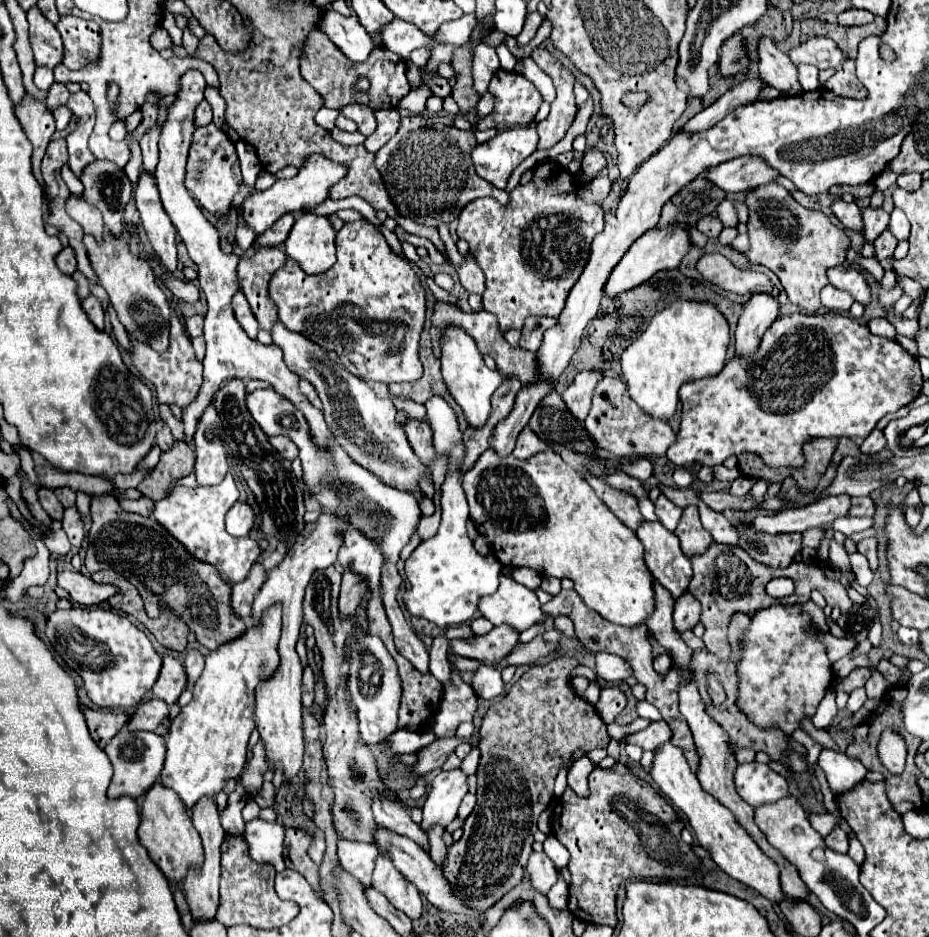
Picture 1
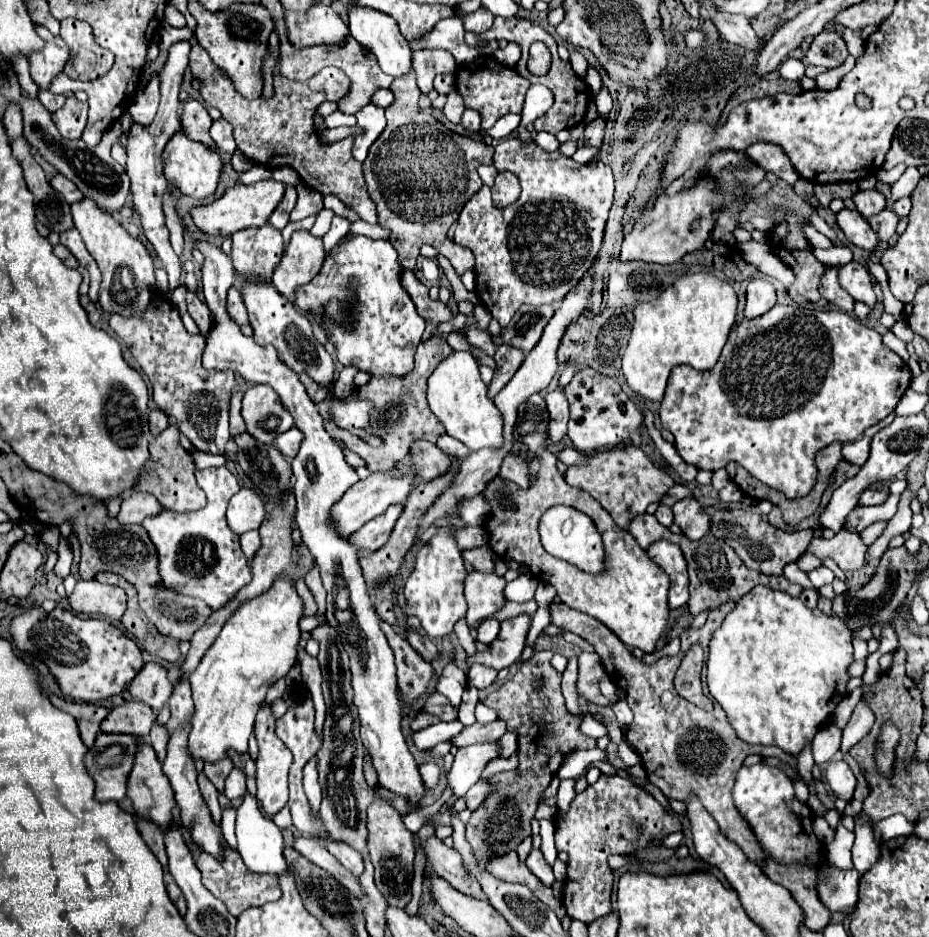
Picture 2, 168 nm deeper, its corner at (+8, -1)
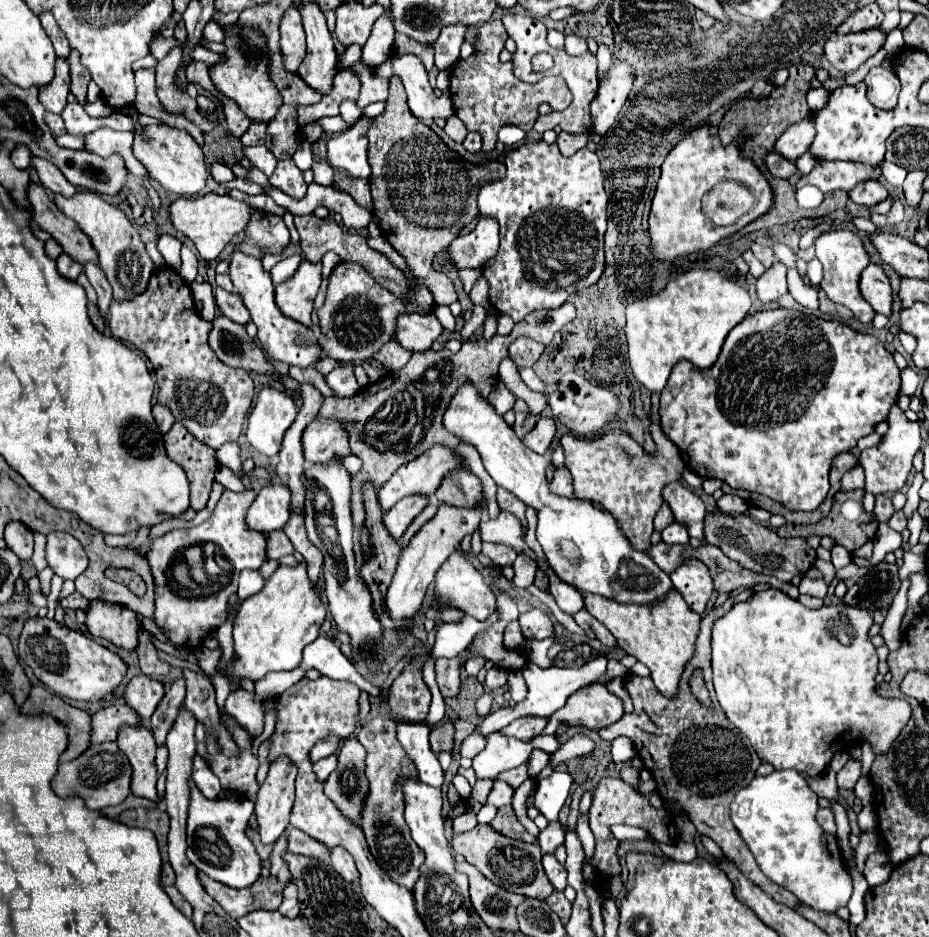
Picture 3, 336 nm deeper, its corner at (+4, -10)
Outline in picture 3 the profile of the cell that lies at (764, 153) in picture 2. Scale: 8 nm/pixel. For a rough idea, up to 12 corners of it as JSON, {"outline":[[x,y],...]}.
{"outline":[[811,116],[789,126],[777,152],[797,160],[815,138]]}

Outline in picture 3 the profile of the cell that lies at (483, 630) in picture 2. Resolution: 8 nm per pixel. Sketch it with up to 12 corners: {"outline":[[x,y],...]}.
{"outline":[[517,620],[505,630],[505,648],[519,648],[525,644]]}

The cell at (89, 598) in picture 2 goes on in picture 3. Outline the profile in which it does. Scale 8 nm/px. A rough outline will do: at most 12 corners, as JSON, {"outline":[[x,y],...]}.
{"outline":[[91,600],[91,636],[133,652],[137,614],[125,606]]}

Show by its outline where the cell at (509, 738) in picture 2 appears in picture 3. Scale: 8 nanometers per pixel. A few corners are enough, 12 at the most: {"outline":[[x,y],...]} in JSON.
{"outline":[[603,684],[579,688],[543,734],[561,724],[599,730],[623,716]]}

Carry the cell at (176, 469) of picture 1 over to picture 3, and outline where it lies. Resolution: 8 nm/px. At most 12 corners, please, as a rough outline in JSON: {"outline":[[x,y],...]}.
{"outline":[[183,424],[165,434],[165,450],[185,468],[191,508],[207,504],[217,470],[215,450]]}

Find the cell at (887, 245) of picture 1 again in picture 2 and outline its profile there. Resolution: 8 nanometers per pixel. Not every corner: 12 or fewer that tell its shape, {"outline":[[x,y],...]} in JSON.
{"outline":[[889,207],[869,223],[881,243],[895,235],[897,217]]}

